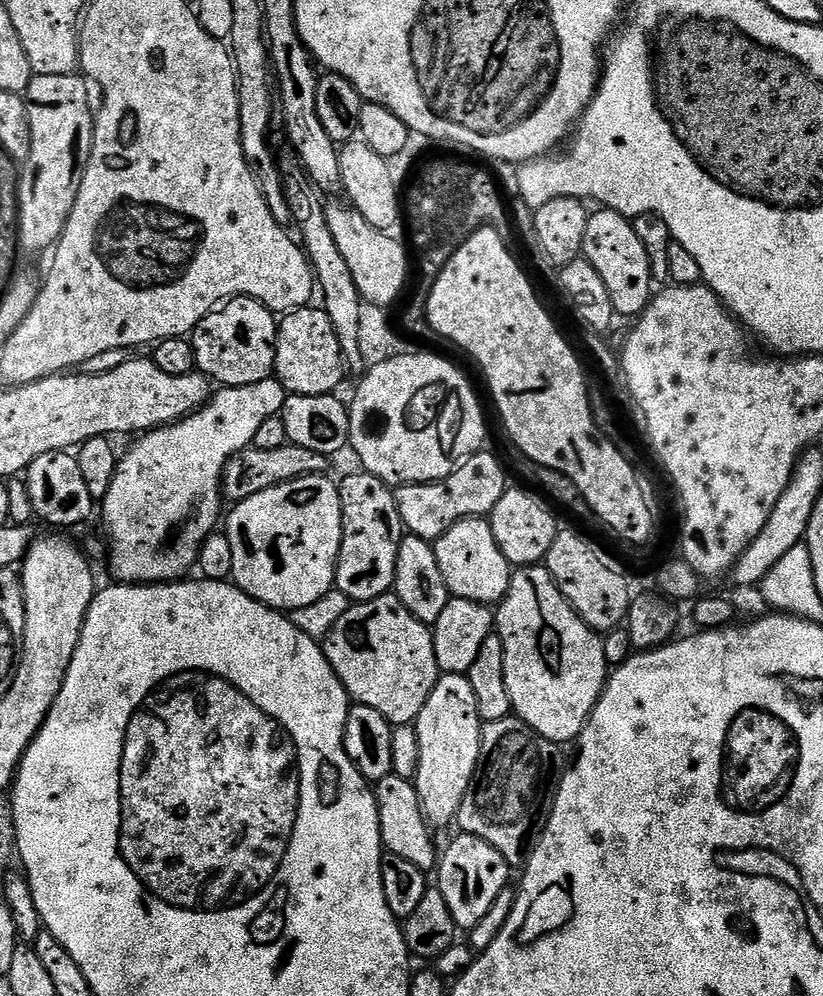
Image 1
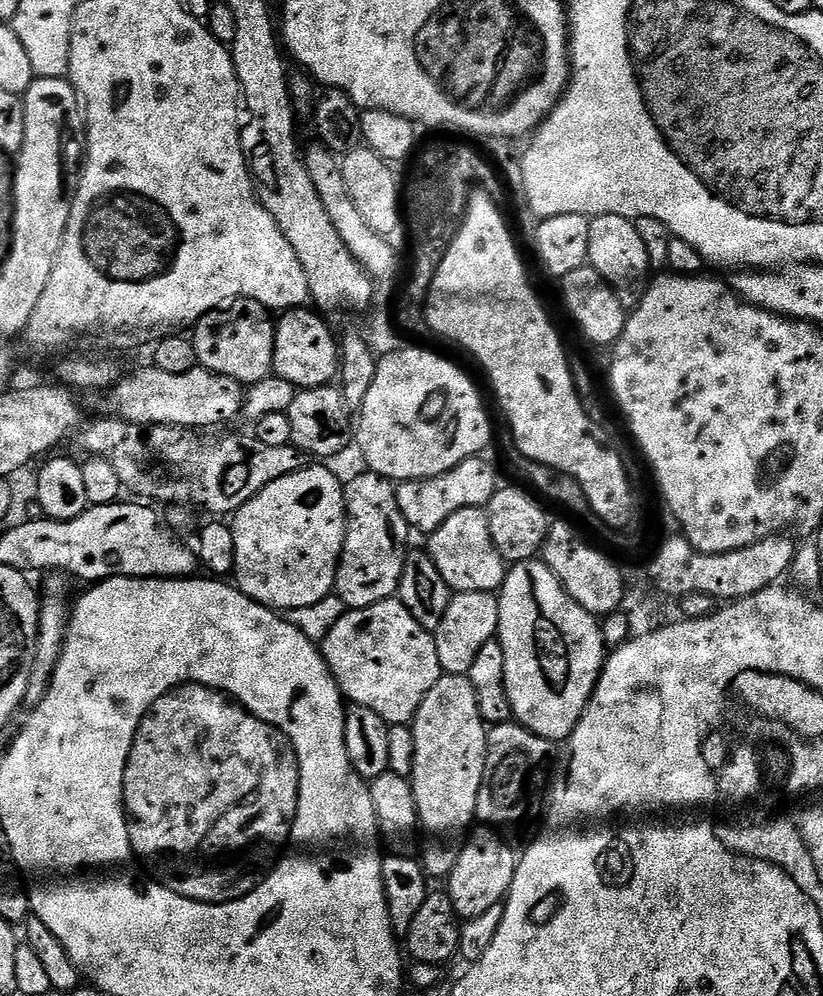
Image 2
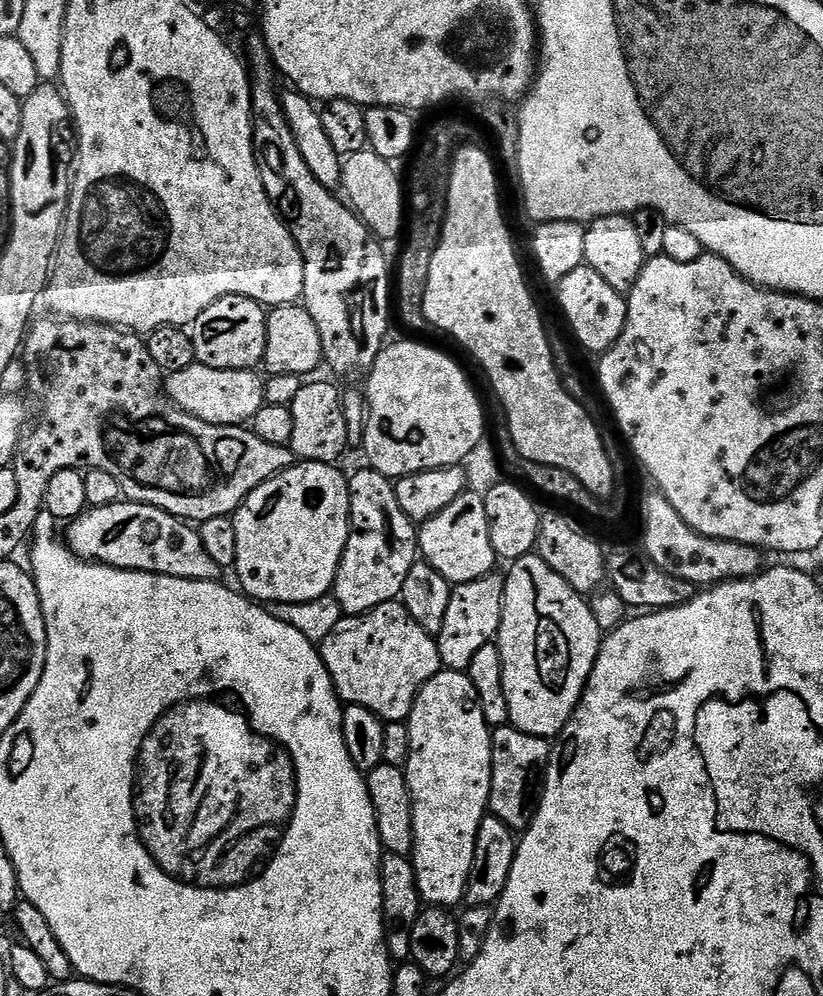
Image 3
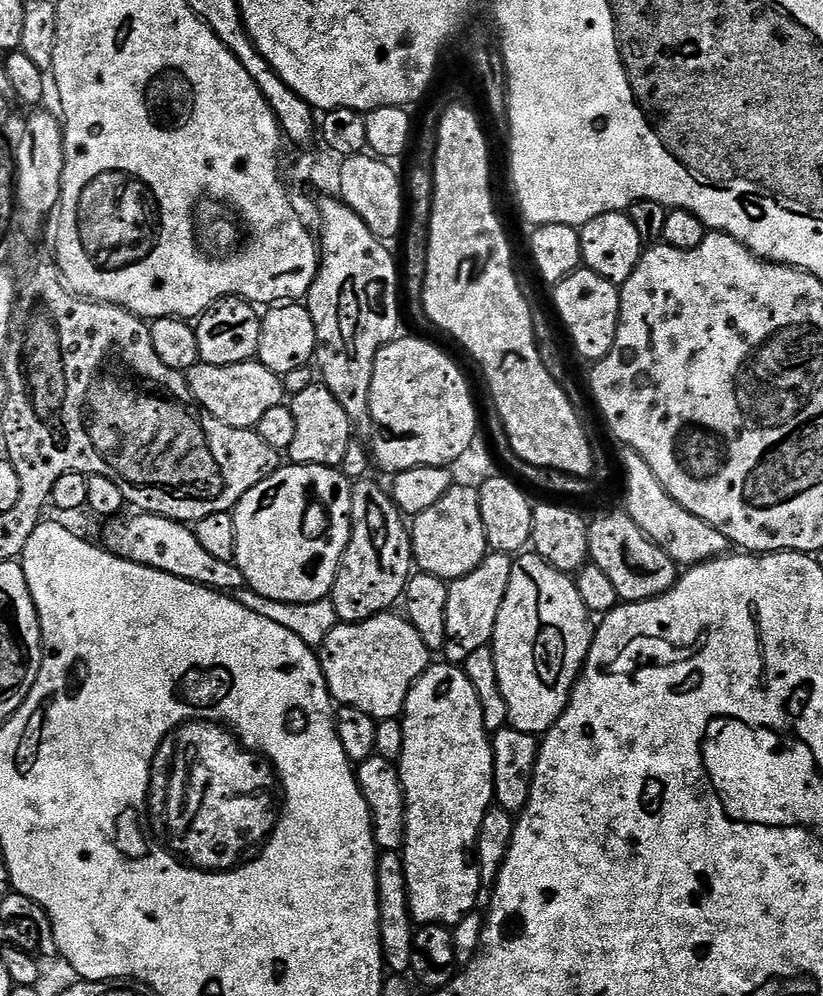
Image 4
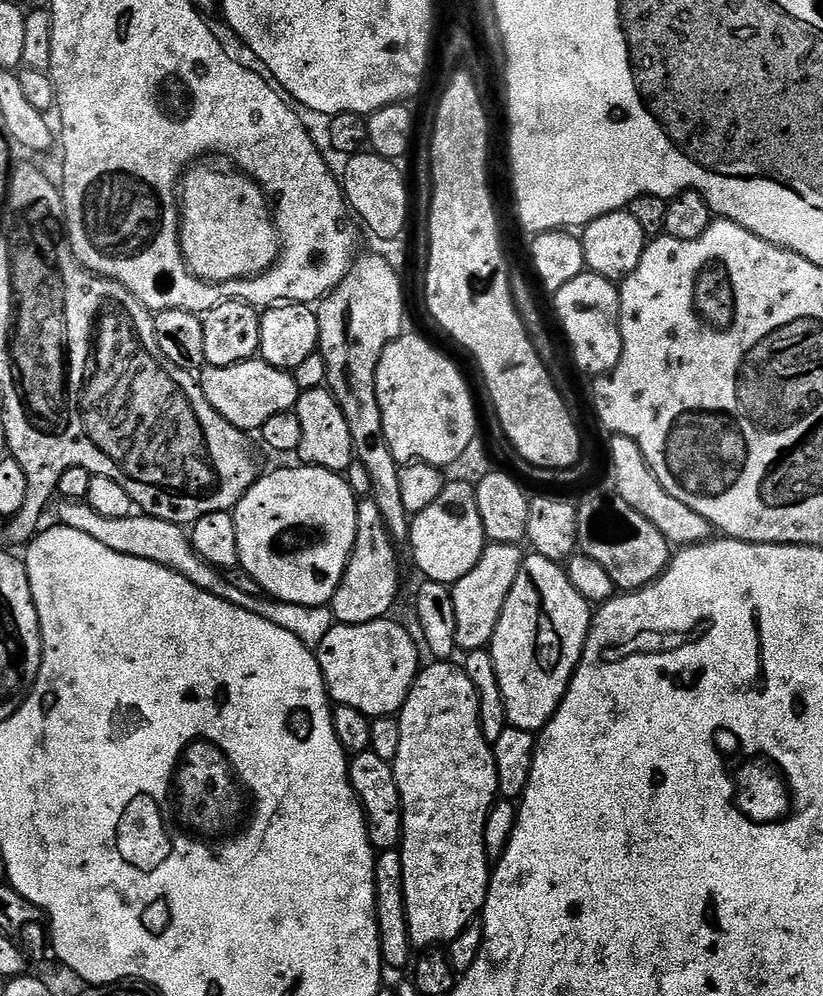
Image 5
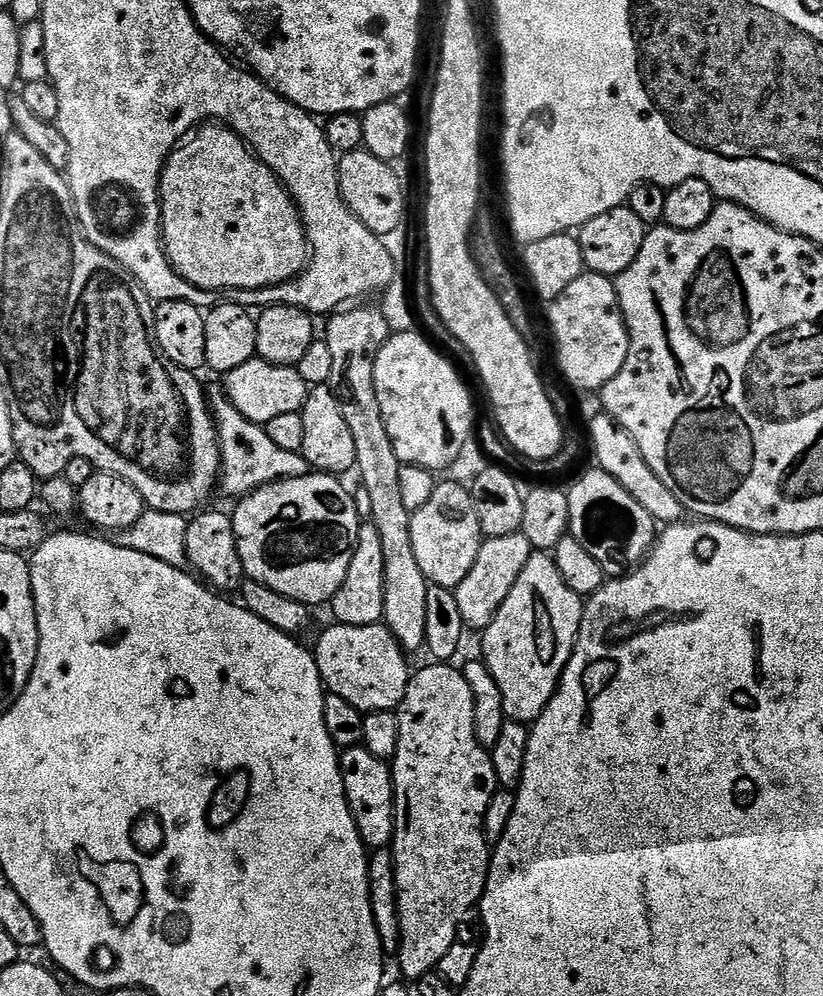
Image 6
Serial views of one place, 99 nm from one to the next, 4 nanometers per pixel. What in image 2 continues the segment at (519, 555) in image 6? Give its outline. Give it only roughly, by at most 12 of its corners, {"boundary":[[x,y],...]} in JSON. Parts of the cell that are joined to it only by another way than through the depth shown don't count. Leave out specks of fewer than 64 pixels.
{"boundary":[[457,592],[434,633],[441,673],[467,676],[497,639],[496,592]]}

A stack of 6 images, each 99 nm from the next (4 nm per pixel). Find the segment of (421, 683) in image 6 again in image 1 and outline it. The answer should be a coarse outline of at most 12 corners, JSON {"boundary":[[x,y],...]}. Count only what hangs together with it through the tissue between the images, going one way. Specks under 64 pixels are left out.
{"boundary":[[441,675],[415,725],[416,793],[455,821],[480,757],[467,675]]}

